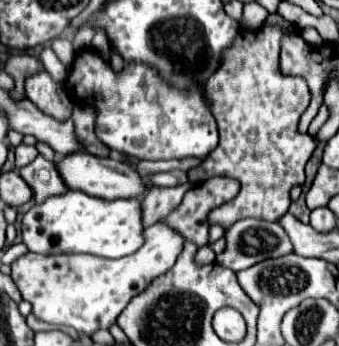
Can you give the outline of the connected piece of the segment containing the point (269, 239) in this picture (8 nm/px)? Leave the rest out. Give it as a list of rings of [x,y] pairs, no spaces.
[[[242,218],[242,220],[234,222],[234,226],[228,228],[226,248],[222,254],[216,256],[216,262],[234,270],[234,272],[240,272],[240,270],[246,270],[252,264],[258,264],[266,258],[278,258],[278,256],[284,256],[290,252],[292,252],[292,244],[290,244],[290,240],[280,224],[256,220],[256,218]]]

